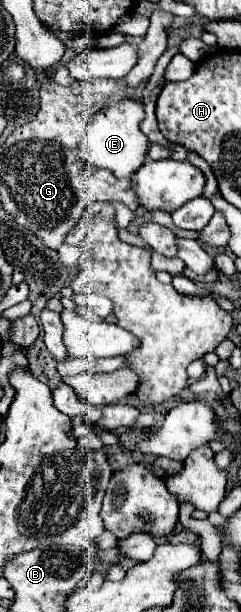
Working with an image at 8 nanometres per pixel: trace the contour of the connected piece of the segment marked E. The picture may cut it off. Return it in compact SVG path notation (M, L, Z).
M126 98L124 102L106 106L90 122L88 134L84 136L82 142L82 156L98 168L112 170L114 176L118 178L132 176L146 162L148 148L150 148L148 138L140 130L142 118L144 118L144 106L134 98Z

